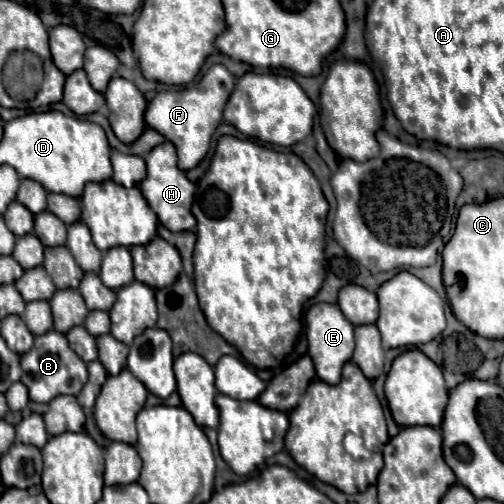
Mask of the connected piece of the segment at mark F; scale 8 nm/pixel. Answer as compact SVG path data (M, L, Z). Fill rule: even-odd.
M212 65L200 83L180 89L158 93L146 109L146 125L162 133L178 149L178 165L188 171L196 167L210 149L210 137L222 121L222 109L234 89L234 75L224 65Z

